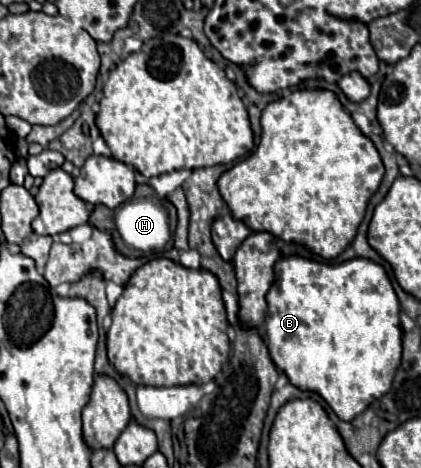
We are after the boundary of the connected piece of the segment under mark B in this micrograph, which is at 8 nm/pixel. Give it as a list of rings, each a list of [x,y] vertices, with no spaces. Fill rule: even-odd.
[[[290,255],[276,261],[274,273],[274,285],[266,295],[268,315],[264,321],[266,345],[272,361],[288,375],[290,383],[296,387],[320,393],[340,419],[354,419],[372,401],[390,389],[394,373],[400,367],[400,303],[386,269],[380,263],[360,257],[344,263],[324,263],[300,255]]]

